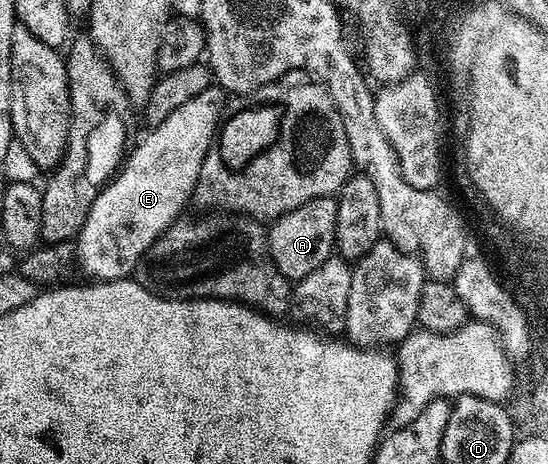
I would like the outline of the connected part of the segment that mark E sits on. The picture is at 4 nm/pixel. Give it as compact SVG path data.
M218 86L206 88L197 98L189 98L185 106L177 106L169 118L150 129L151 133L130 149L129 155L124 159L115 179L109 181L97 194L93 206L87 215L87 221L79 231L77 243L73 252L77 257L77 268L84 272L84 277L95 282L105 280L126 280L134 273L139 260L153 246L153 242L170 224L175 223L184 215L183 207L187 200L192 199L195 184L201 174L201 162L205 162L207 153L212 151L213 141L219 131L219 121L225 111L223 105L224 89Z

